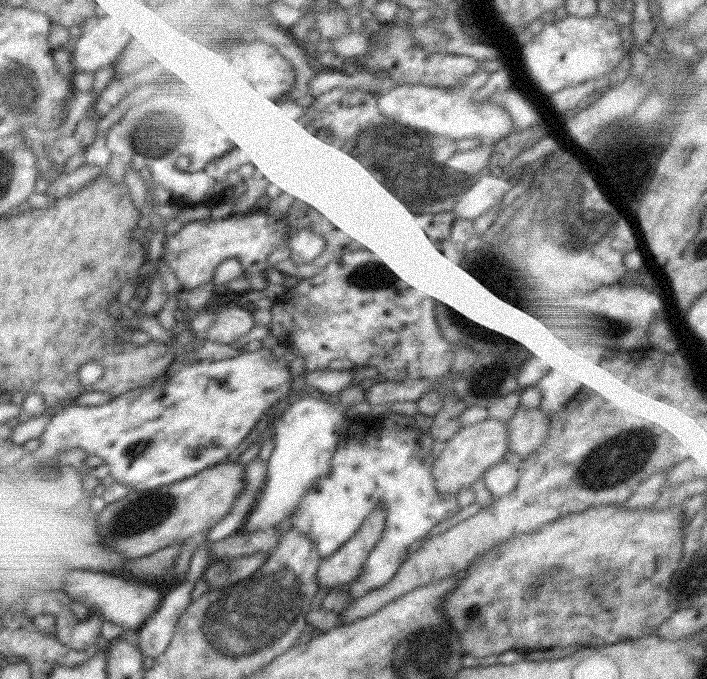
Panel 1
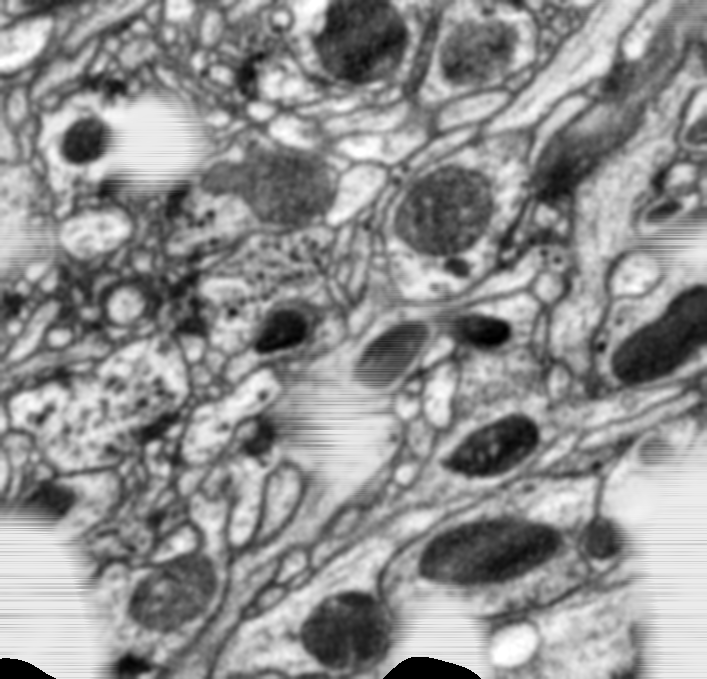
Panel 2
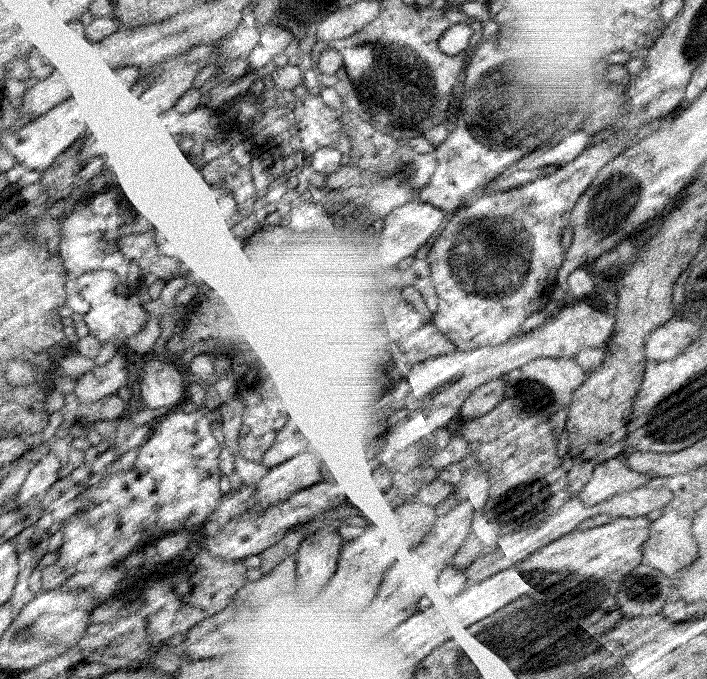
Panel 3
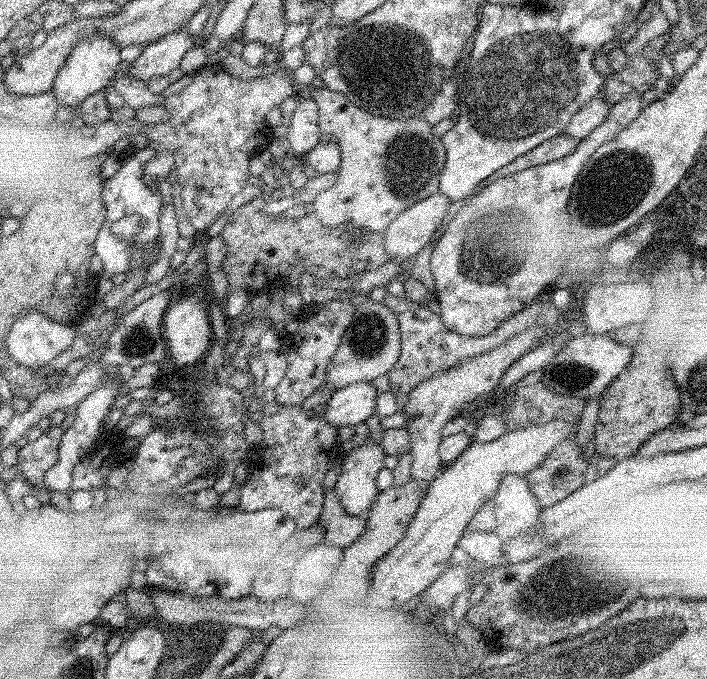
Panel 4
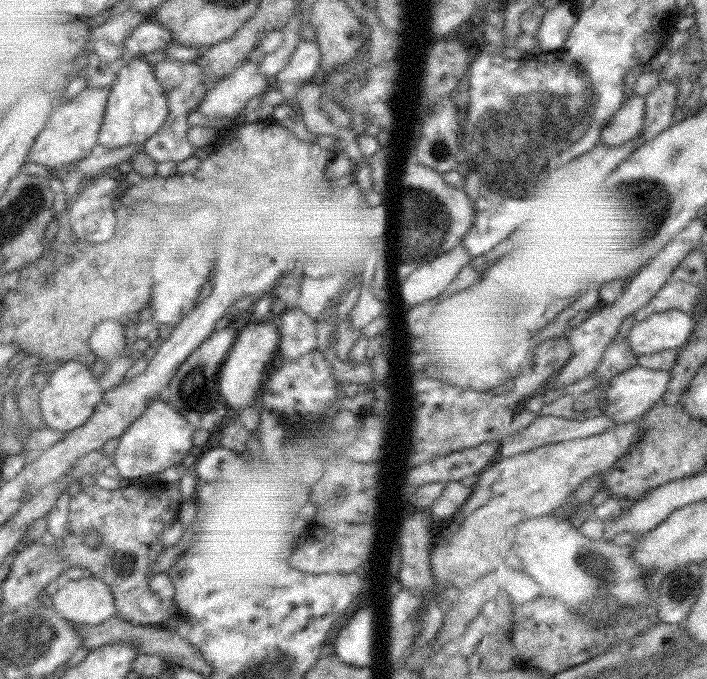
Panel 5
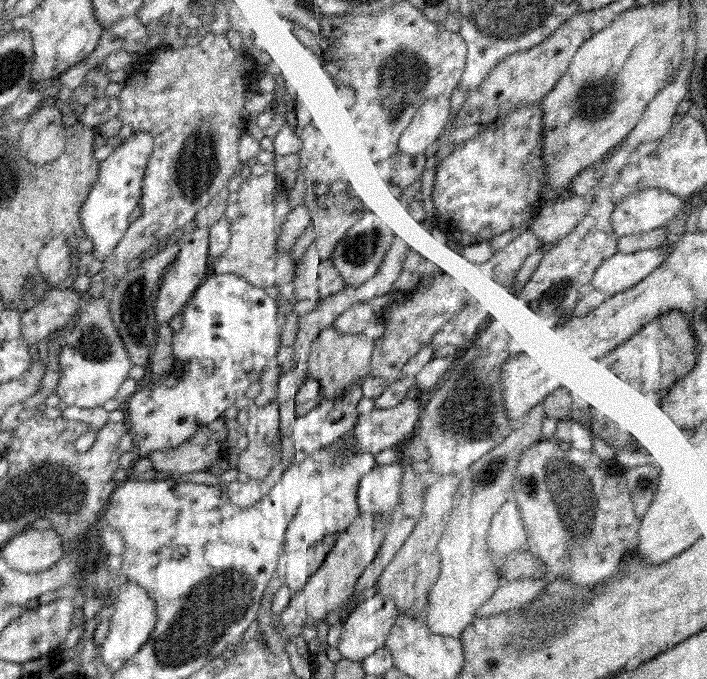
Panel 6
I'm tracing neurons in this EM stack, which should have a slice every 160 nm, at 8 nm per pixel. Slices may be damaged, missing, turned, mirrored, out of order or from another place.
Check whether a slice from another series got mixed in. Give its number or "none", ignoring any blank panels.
none

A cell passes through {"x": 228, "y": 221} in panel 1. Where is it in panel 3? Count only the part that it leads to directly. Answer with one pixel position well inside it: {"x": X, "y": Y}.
{"x": 114, "y": 315}

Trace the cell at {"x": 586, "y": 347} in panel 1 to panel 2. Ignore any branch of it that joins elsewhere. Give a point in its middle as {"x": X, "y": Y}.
{"x": 439, "y": 382}

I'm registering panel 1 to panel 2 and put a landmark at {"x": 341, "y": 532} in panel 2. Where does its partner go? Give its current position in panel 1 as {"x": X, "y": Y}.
{"x": 431, "y": 553}

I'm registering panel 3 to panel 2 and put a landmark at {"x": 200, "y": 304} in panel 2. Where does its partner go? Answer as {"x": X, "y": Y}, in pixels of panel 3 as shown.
{"x": 225, "y": 402}

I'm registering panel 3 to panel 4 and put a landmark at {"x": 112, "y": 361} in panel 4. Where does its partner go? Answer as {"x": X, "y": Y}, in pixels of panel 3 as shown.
{"x": 93, "y": 394}

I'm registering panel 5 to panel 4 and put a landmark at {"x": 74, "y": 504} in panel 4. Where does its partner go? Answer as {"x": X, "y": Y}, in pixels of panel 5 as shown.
{"x": 111, "y": 564}

